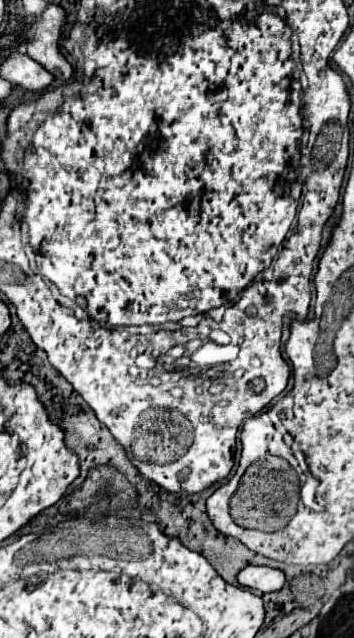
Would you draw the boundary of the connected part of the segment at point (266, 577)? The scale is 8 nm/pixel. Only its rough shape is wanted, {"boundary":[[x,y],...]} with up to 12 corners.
{"boundary":[[244,567],[238,583],[280,591],[286,575],[272,567]]}

